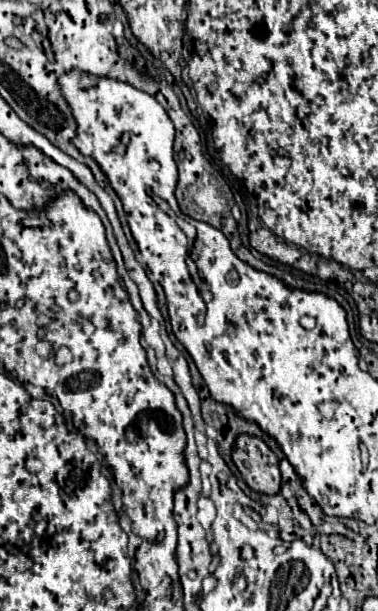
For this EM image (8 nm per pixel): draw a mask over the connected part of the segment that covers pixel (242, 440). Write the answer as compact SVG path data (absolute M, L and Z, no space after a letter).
M238 434L232 446L232 460L252 490L262 494L280 490L278 458L262 438Z

